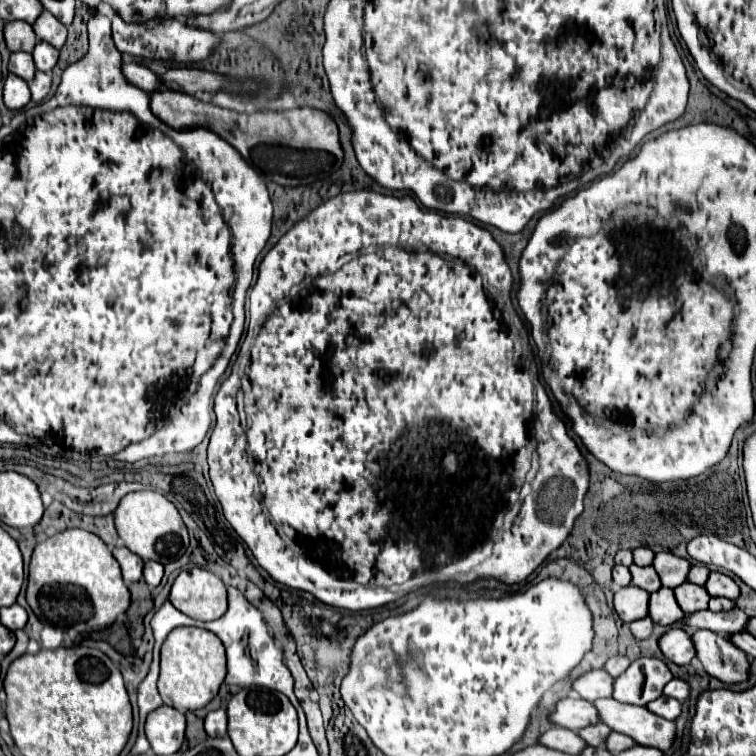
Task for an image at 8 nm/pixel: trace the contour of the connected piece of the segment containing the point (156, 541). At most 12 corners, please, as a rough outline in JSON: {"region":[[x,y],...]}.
{"region":[[156,491],[122,497],[114,525],[144,561],[184,555],[188,531]]}

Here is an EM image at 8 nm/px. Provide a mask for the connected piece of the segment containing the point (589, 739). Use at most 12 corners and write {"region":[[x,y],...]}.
{"region":[[604,723],[584,727],[578,735],[592,747],[602,745],[610,729]]}

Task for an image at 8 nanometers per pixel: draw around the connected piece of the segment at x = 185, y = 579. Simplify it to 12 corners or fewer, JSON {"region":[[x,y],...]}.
{"region":[[208,569],[182,571],[170,603],[196,621],[228,609],[226,587]]}

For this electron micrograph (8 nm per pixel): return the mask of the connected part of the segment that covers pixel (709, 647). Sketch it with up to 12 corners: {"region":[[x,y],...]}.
{"region":[[712,631],[692,635],[708,675],[724,683],[748,677],[748,657]]}

